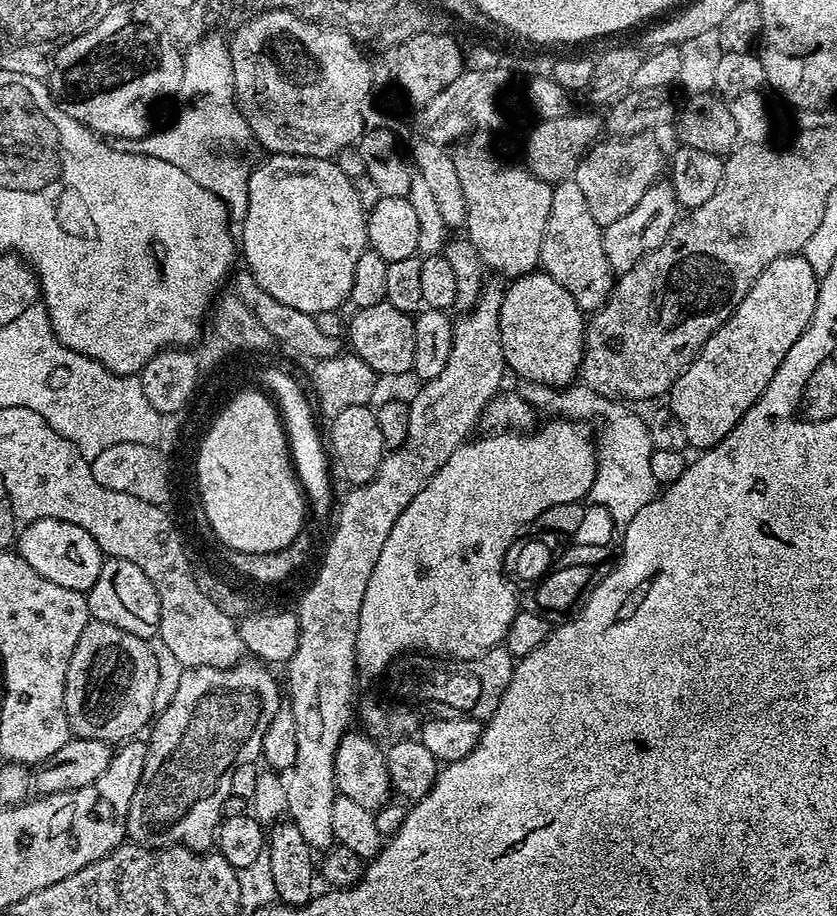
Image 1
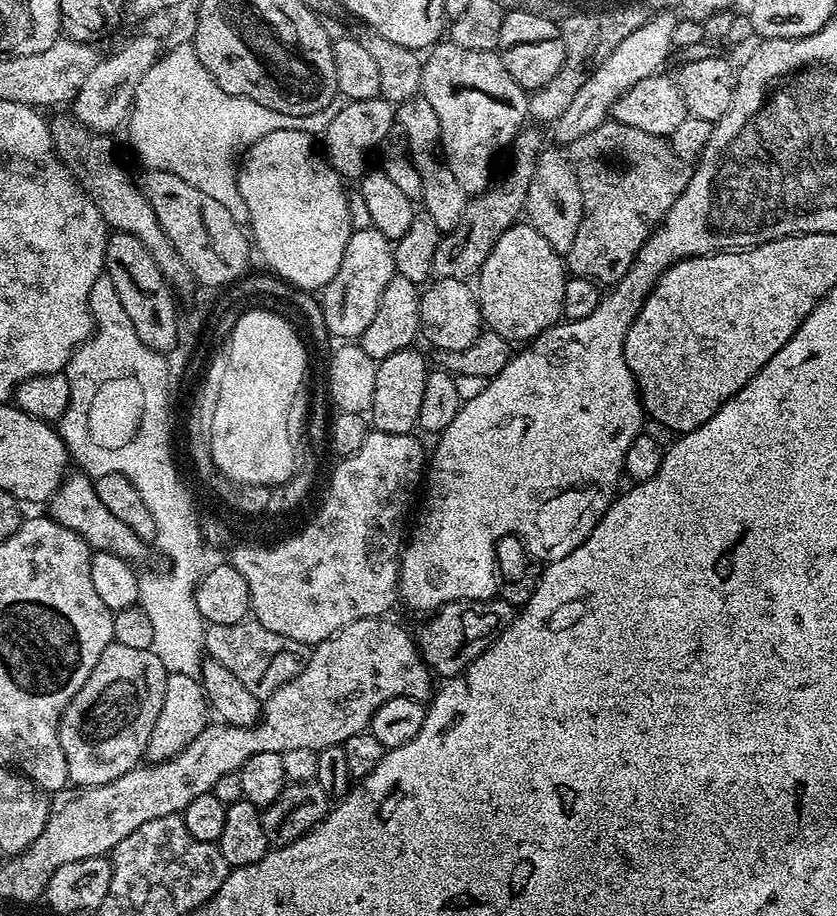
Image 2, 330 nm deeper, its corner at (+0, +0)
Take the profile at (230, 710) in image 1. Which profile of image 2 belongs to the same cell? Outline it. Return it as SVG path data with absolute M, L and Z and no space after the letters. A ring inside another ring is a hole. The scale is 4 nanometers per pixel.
M252 618L238 624L208 624L204 630L204 652L233 672L252 696L261 698L274 694L274 690L302 674L306 659L305 645L294 642L294 638L274 634L274 630L266 630L266 626Z

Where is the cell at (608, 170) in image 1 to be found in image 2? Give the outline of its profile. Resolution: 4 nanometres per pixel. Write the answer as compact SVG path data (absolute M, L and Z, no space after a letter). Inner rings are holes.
M605 122L598 126L597 129L590 131L590 133L584 134L577 141L567 145L566 155L572 161L573 170L576 171L578 190L582 190L582 206L584 207L582 226L578 226L578 238L574 238L574 246L570 246L570 250L566 253L567 271L572 276L581 276L587 280L595 280L601 286L614 285L630 270L630 266L634 262L636 255L644 246L644 240L650 238L654 229L664 220L664 215L670 210L670 206L674 206L674 202L686 190L690 175L690 165L682 162L682 158L678 158L678 154L674 154L674 150L669 146L665 137L646 134L643 130L638 130L634 126L619 122Z

